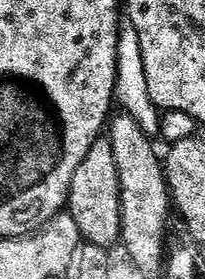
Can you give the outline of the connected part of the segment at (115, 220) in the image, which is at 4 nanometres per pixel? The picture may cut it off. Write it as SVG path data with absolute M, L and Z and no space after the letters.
M109 137L97 138L88 148L88 156L76 168L76 176L72 176L68 213L76 220L76 228L83 239L91 246L110 248L110 245L121 239L121 184L116 168L116 155Z

